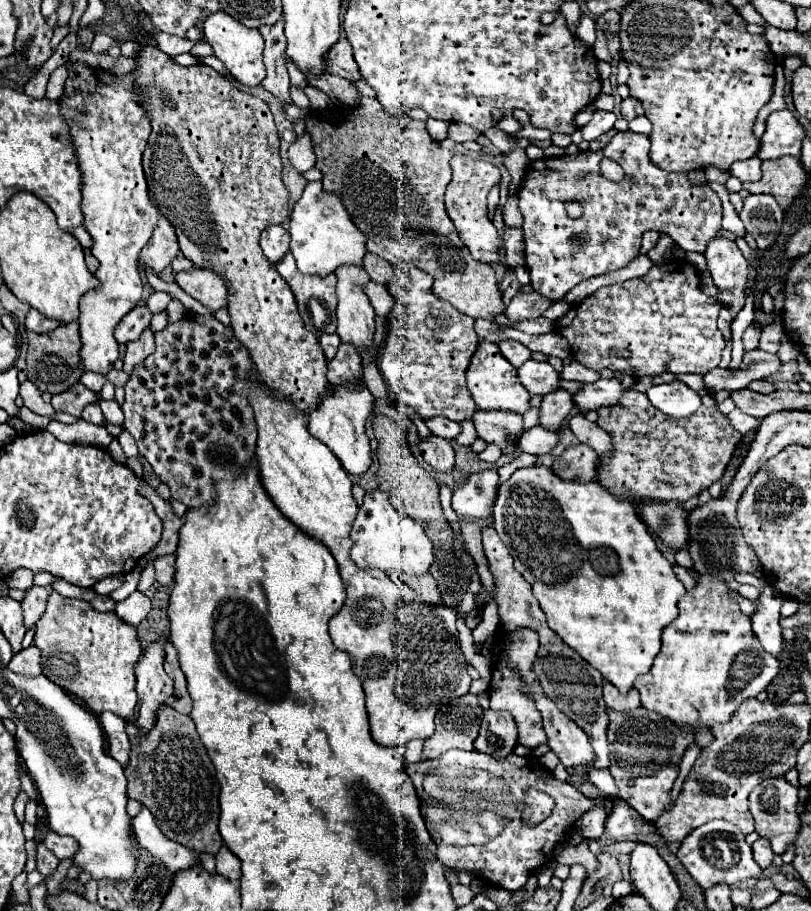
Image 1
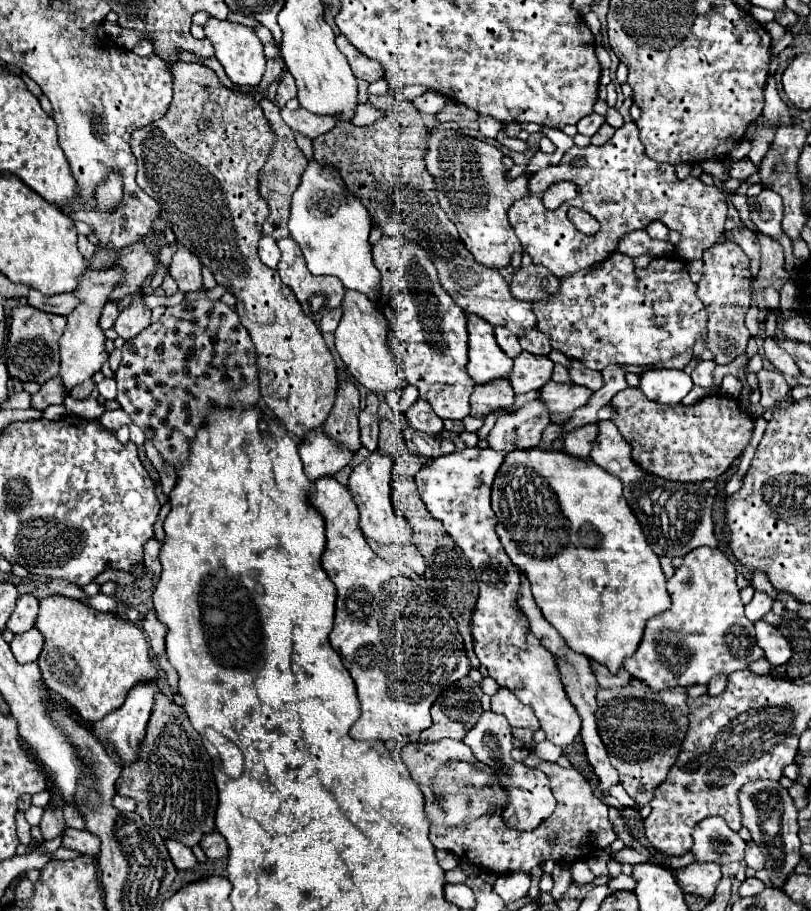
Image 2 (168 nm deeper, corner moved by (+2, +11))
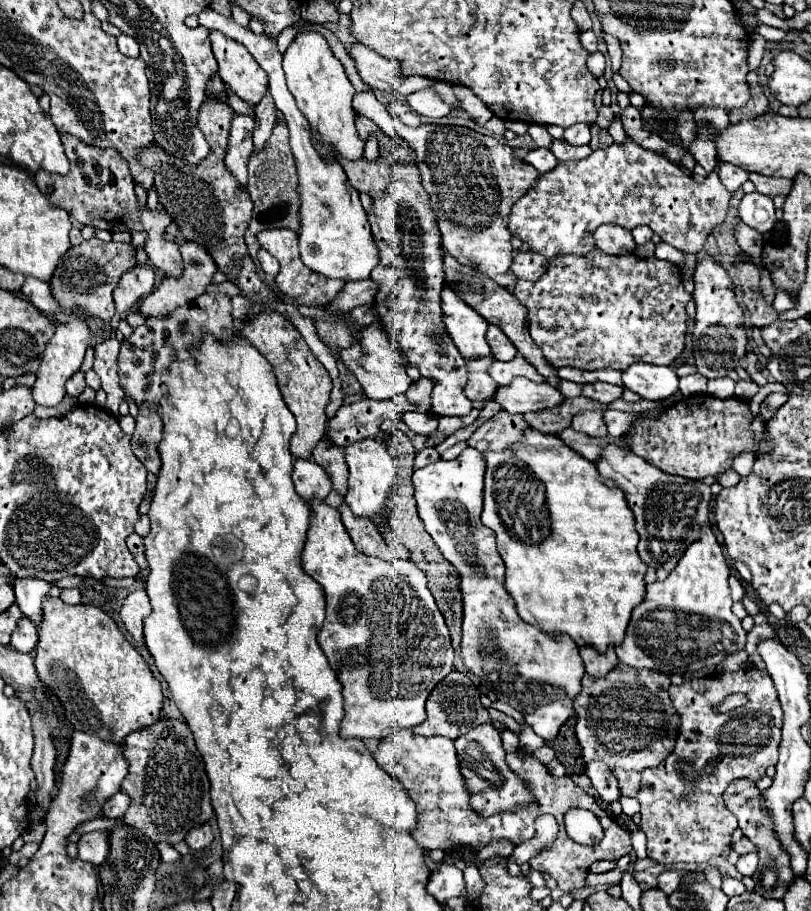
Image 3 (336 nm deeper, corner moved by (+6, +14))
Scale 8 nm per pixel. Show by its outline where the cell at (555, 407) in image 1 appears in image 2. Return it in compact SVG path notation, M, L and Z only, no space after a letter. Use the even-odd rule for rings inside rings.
M533 400L513 414L501 416L489 432L489 448L509 454L519 448L533 448L541 442L541 432L551 424L547 404Z

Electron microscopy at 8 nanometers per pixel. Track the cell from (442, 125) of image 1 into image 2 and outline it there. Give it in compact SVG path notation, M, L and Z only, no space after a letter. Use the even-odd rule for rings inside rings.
M425 92L423 96L415 98L413 104L415 104L415 108L417 108L419 112L423 112L423 114L439 114L439 112L445 108L445 100L443 100L443 96L437 94L437 92Z

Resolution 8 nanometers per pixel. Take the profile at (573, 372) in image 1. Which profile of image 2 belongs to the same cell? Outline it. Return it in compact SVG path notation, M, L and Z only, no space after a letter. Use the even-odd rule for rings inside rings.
M571 360L569 378L571 378L571 382L575 382L579 386L587 386L591 390L599 390L603 386L601 372L591 370L591 368L585 368L585 364L579 364L579 360Z

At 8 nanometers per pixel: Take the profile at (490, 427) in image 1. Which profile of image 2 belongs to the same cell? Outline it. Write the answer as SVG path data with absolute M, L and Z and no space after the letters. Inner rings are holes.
M495 380L489 384L475 386L471 394L471 416L485 418L497 408L511 408L515 402L515 392L507 380Z

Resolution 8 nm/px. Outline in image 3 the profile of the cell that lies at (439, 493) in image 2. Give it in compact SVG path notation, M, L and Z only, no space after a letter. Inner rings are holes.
M471 447L453 461L439 459L417 469L413 473L417 511L441 555L451 561L459 573L463 597L461 655L465 667L479 677L499 701L523 713L525 723L539 737L551 741L573 713L573 699L585 675L583 661L571 637L551 637L519 619L515 603L503 587L505 565L497 553L495 533L481 523L483 473L483 453Z

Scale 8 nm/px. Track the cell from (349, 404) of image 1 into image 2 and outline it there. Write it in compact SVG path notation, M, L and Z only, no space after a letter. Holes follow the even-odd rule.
M323 428L311 430L307 438L299 440L299 456L303 460L303 468L309 480L317 480L321 476L333 476L341 468L345 468L355 452L347 452L347 448L339 448L335 440L331 440Z

